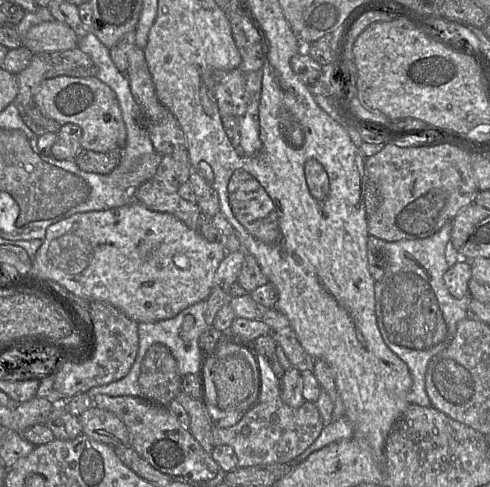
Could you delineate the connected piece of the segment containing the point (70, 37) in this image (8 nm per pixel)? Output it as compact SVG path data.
M52 20L32 26L22 39L22 46L36 54L71 50L78 47L78 41L79 37L70 26Z

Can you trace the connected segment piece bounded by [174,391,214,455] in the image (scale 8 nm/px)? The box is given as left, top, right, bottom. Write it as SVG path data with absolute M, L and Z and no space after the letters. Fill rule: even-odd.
M183 391L174 400L183 406L190 417L190 433L201 447L211 455L214 448L212 444L212 429L214 424L206 410L206 405L201 404L198 399L193 399Z

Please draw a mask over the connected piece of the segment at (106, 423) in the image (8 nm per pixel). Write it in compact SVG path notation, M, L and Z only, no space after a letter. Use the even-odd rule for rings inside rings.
M91 406L79 416L82 434L112 447L131 447L129 431L114 413Z

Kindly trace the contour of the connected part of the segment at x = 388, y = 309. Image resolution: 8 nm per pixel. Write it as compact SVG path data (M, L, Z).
M452 221L446 222L439 231L424 239L387 242L389 265L383 278L375 282L375 310L380 333L390 350L408 366L413 383L406 397L407 402L423 407L431 406L425 388L428 364L436 354L450 344L458 323L467 318L467 310L472 299L469 293L461 299L454 298L444 282L446 271L460 261L460 254L450 241L451 233Z

